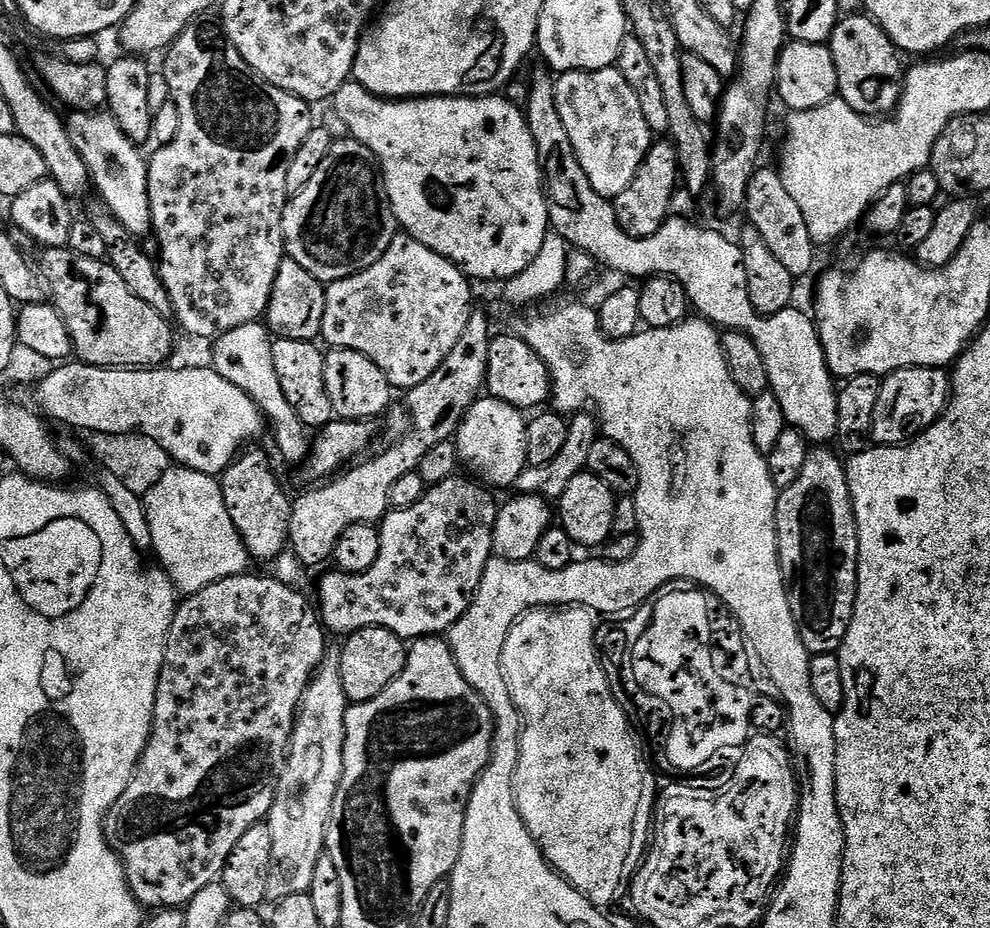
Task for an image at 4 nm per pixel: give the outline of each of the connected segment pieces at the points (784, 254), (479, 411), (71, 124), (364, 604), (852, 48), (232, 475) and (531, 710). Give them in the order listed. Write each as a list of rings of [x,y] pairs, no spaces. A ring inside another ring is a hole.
[[[757,167],[750,178],[750,190],[746,190],[743,211],[748,212],[747,223],[758,230],[762,242],[770,246],[770,252],[782,262],[782,266],[786,266],[786,270],[790,270],[792,276],[803,278],[816,260],[818,245],[810,238],[806,218],[790,190],[786,190],[786,182],[782,182],[779,171],[775,167],[764,167]]]
[[[480,398],[464,415],[464,420],[454,437],[454,443],[460,452],[461,461],[465,465],[469,464],[485,485],[493,489],[511,489],[524,469],[529,467],[526,454],[527,429],[528,420],[521,409],[501,400]]]
[[[76,110],[67,117],[68,133],[88,167],[88,175],[94,188],[100,191],[99,199],[112,211],[118,222],[133,236],[144,238],[152,232],[152,215],[150,214],[150,194],[148,193],[148,160],[141,149],[130,138],[126,138],[118,122],[107,110]]]
[[[457,474],[446,482],[431,485],[422,499],[414,502],[414,506],[392,508],[379,521],[382,550],[378,554],[378,562],[374,562],[370,570],[331,570],[321,578],[318,611],[329,633],[337,632],[340,638],[347,638],[363,628],[385,628],[406,642],[415,642],[425,636],[447,633],[458,622],[458,618],[466,614],[480,589],[482,574],[494,556],[492,539],[498,500],[491,496],[493,493],[483,483],[475,479],[463,480],[462,476]]]
[[[867,14],[845,15],[832,31],[830,47],[834,66],[838,70],[836,90],[839,99],[869,118],[880,118],[895,112],[900,105],[906,68],[900,65],[901,53],[879,24]]]
[[[256,447],[241,451],[232,465],[220,473],[218,479],[226,498],[226,510],[230,510],[230,518],[248,550],[249,557],[253,561],[275,562],[289,547],[292,500],[284,493],[284,488],[272,469],[271,458]]]
[[[565,600],[553,601],[548,605],[531,607],[528,612],[514,618],[514,626],[510,626],[510,634],[506,638],[506,646],[502,646],[502,672],[506,678],[506,684],[510,686],[512,701],[518,711],[524,725],[524,733],[520,735],[520,753],[518,754],[518,770],[514,778],[514,798],[518,806],[518,812],[526,830],[539,844],[548,863],[589,902],[601,910],[608,907],[629,891],[631,882],[636,877],[640,865],[644,863],[645,855],[650,847],[650,837],[654,832],[654,813],[658,799],[658,787],[656,788],[657,773],[634,731],[634,725],[624,712],[624,707],[617,702],[612,692],[612,684],[608,680],[607,671],[602,663],[602,652],[598,647],[596,630],[598,627],[597,609],[585,606],[583,601]]]

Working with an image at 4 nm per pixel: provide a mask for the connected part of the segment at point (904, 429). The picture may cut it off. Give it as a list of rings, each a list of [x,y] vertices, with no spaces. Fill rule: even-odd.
[[[900,368],[897,372],[889,372],[883,377],[880,386],[878,407],[874,409],[871,439],[880,446],[899,446],[915,440],[944,413],[944,409],[948,407],[951,390],[949,373],[942,368]]]

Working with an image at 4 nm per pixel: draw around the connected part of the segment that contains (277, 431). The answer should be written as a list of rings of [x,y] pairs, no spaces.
[[[263,323],[238,326],[216,337],[211,345],[213,348],[210,364],[218,374],[222,374],[222,378],[226,378],[226,382],[234,382],[238,390],[245,392],[260,407],[265,421],[270,425],[270,432],[272,428],[277,450],[290,463],[300,466],[308,459],[310,432],[298,418],[298,414],[294,414],[294,406],[286,402],[286,394],[282,394],[282,386],[278,383],[278,373],[274,371],[273,339],[271,331]]]

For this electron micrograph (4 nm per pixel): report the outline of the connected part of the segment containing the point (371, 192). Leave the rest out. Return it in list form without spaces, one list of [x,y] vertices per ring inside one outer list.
[[[343,139],[333,142],[314,178],[284,208],[287,255],[325,286],[374,266],[398,234],[376,156],[362,142]]]

